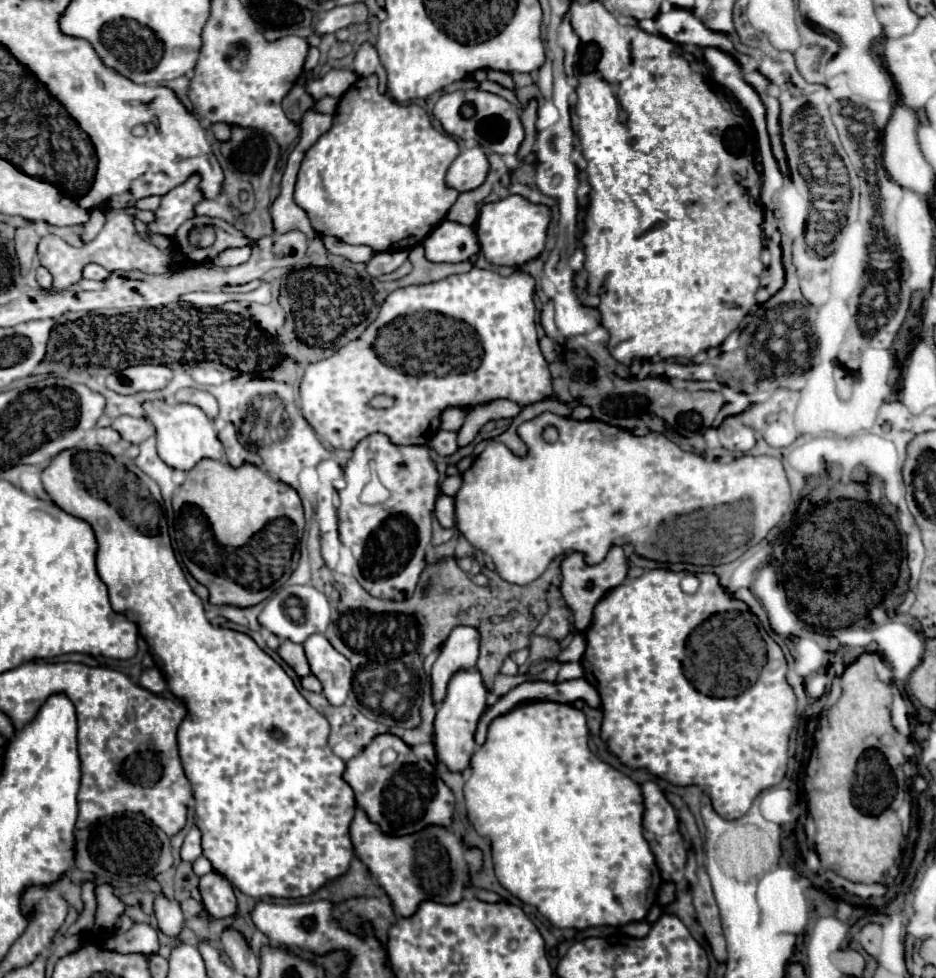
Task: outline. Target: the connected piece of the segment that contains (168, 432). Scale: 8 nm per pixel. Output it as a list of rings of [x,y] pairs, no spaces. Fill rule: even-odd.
[[[148,401],[144,409],[158,433],[158,455],[168,467],[190,471],[200,459],[222,459],[222,443],[214,431],[212,421],[204,415],[204,411],[200,411],[200,407],[190,403],[168,405],[166,401]]]

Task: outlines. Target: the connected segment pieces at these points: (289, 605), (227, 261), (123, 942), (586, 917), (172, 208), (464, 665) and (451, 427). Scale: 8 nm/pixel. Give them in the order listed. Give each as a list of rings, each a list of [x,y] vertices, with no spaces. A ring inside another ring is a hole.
[[[290,585],[280,589],[272,599],[268,599],[266,607],[258,615],[258,621],[282,641],[304,643],[310,635],[326,631],[330,621],[330,603],[324,593],[314,589],[312,585]]]
[[[248,245],[235,249],[227,249],[220,253],[213,263],[220,267],[235,267],[248,261],[251,252],[252,247]]]
[[[134,923],[134,927],[122,935],[116,935],[112,931],[110,937],[102,939],[104,947],[108,947],[108,951],[120,951],[124,955],[128,953],[156,953],[158,951],[158,935],[156,929],[152,929],[146,923]]]
[[[524,701],[518,703],[512,711],[506,715],[496,717],[490,723],[486,743],[482,747],[476,747],[472,763],[470,763],[470,777],[464,785],[464,797],[466,797],[466,809],[468,819],[474,825],[476,833],[490,841],[492,845],[492,861],[494,861],[494,873],[500,881],[500,885],[510,891],[514,897],[518,897],[522,903],[534,905],[554,927],[560,929],[588,929],[588,927],[624,927],[632,921],[644,921],[650,907],[658,901],[658,891],[662,885],[660,871],[654,867],[654,855],[642,837],[642,813],[644,803],[640,795],[640,785],[634,783],[630,777],[620,773],[618,769],[600,763],[600,759],[588,749],[588,727],[586,717],[582,711],[568,703],[556,703],[556,701]]]
[[[192,175],[186,183],[162,197],[162,203],[156,211],[156,221],[148,225],[150,233],[162,233],[170,237],[186,219],[194,217],[194,205],[202,201],[198,181],[198,175]]]
[[[456,627],[440,647],[440,655],[432,667],[432,701],[442,703],[448,681],[456,671],[472,669],[478,659],[480,635],[474,627]]]
[[[448,407],[444,413],[442,413],[442,425],[440,429],[448,429],[448,431],[458,431],[464,423],[464,417],[466,417],[466,411],[464,409],[456,409],[456,407]]]

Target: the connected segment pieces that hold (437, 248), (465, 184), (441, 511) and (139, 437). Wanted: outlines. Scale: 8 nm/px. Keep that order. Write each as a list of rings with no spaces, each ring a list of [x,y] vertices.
[[[444,219],[430,239],[424,239],[426,257],[430,261],[446,261],[446,263],[460,263],[468,261],[472,255],[480,251],[478,239],[474,235],[474,227],[466,227],[454,221]]]
[[[480,147],[466,149],[450,165],[446,173],[446,183],[458,193],[472,191],[484,183],[488,167],[488,159]]]
[[[440,495],[436,501],[434,514],[444,528],[452,528],[454,525],[455,505],[454,498]]]
[[[122,415],[122,417],[116,417],[112,421],[112,427],[122,435],[124,441],[134,443],[134,445],[140,445],[142,441],[146,441],[150,437],[146,419],[136,419],[136,417],[130,417],[130,415]]]

